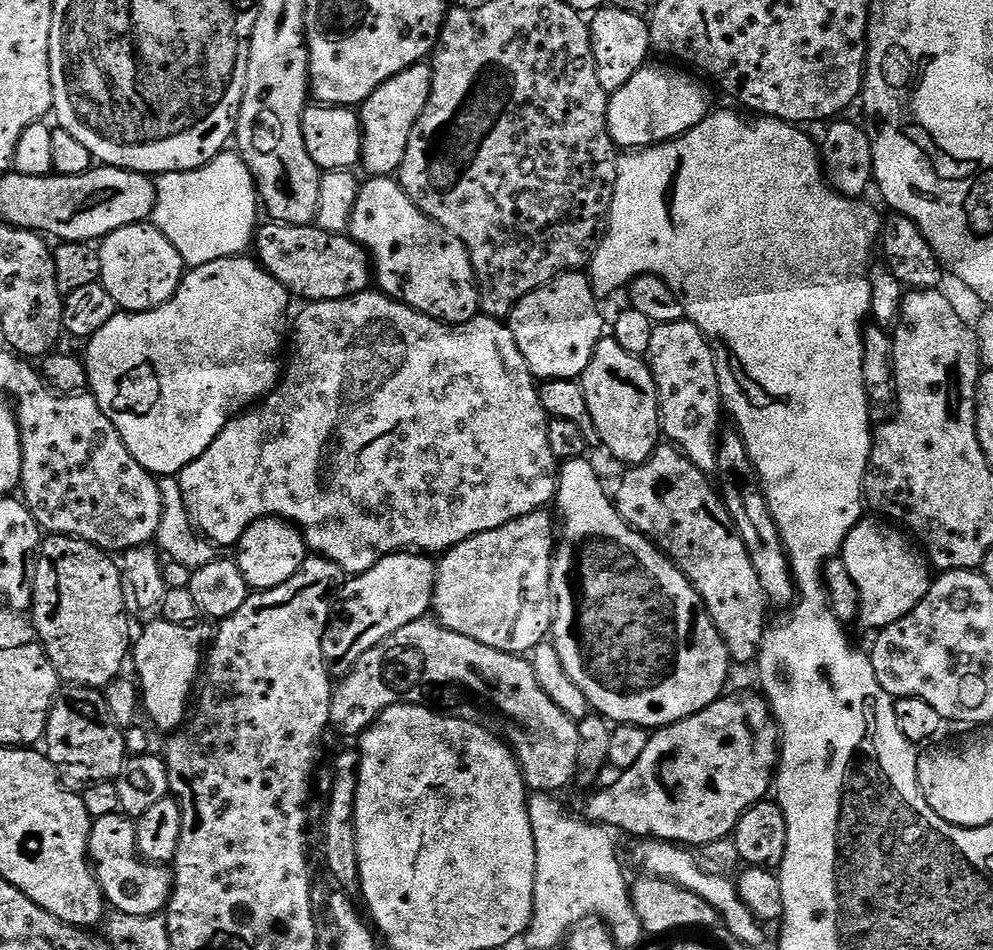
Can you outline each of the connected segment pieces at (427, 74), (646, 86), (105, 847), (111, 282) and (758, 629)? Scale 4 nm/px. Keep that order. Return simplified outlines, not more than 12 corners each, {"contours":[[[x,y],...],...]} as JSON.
{"contours":[[[431,63],[359,105],[362,168],[395,177],[432,94]],[[649,62],[611,93],[617,149],[676,140],[713,111],[691,71]],[[123,814],[95,817],[92,873],[115,911],[167,909],[172,872],[136,850]],[[151,223],[99,245],[100,283],[117,309],[166,303],[186,265]],[[661,443],[618,514],[695,586],[733,665],[753,663],[768,596],[724,498]]]}

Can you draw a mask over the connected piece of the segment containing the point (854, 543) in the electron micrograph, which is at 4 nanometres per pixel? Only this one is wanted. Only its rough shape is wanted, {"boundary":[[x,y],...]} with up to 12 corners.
{"boundary":[[861,518],[842,558],[859,623],[883,630],[930,590],[929,561],[895,523]]}

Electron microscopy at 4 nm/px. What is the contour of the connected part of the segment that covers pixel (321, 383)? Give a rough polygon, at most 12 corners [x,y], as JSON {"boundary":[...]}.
{"boundary":[[308,302],[180,471],[346,574],[556,498],[507,323]]}

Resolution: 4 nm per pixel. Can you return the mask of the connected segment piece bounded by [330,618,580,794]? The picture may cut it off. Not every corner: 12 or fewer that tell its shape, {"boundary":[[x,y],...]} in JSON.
{"boundary":[[435,618],[339,677],[331,731],[429,704],[510,745],[533,793],[580,771],[531,659]]}

